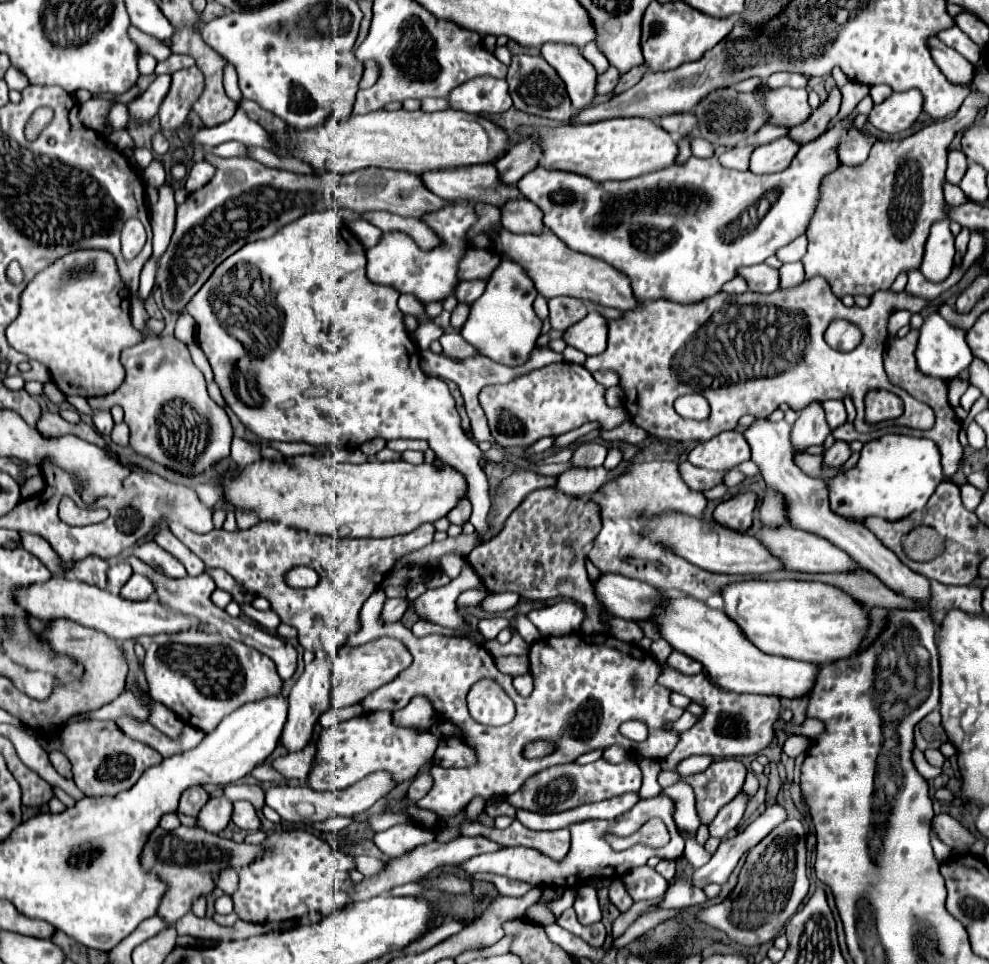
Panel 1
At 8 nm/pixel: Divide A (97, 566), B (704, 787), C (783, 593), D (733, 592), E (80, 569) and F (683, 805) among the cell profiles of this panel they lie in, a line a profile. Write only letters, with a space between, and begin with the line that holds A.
A E
B
C D
F

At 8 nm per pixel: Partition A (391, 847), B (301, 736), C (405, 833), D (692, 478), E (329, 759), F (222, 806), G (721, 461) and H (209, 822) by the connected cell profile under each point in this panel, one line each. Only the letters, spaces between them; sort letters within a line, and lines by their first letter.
A C
B
D
E
F H
G

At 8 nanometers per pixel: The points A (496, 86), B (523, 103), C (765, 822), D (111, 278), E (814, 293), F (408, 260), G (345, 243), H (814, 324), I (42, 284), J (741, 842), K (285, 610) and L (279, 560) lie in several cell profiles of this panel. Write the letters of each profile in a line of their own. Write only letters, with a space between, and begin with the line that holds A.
A
B
C J
D I
E H
F
G
K L

